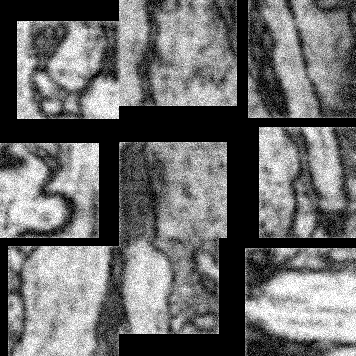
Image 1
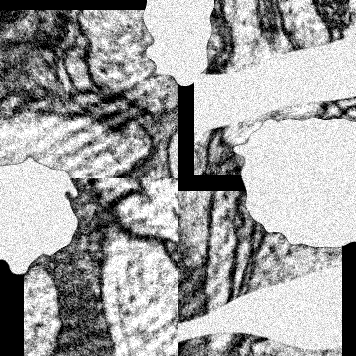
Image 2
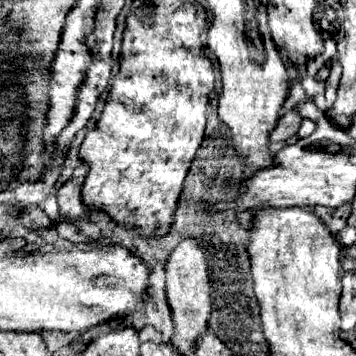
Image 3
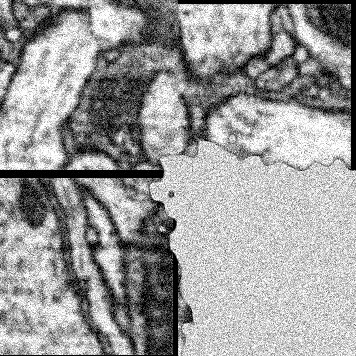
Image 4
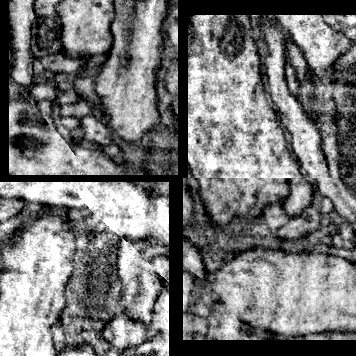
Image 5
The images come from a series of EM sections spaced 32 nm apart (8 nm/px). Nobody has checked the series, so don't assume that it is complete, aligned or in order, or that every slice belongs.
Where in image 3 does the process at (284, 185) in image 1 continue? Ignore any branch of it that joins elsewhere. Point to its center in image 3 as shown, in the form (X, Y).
(145, 155)

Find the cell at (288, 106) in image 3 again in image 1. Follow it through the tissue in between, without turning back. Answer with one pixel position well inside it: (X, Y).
(70, 105)

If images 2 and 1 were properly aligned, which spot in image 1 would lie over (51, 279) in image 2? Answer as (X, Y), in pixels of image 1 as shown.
(130, 241)

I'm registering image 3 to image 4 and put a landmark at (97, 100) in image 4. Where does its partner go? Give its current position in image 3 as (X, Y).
(242, 313)

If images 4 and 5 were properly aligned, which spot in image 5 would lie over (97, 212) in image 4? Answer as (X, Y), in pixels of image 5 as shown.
(295, 53)

